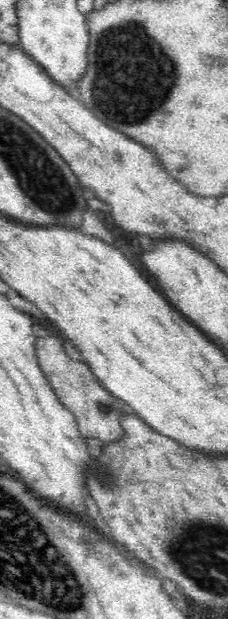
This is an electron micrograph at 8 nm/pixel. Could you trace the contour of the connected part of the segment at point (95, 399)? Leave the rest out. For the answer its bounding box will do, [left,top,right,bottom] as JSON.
[36,331,137,443]

